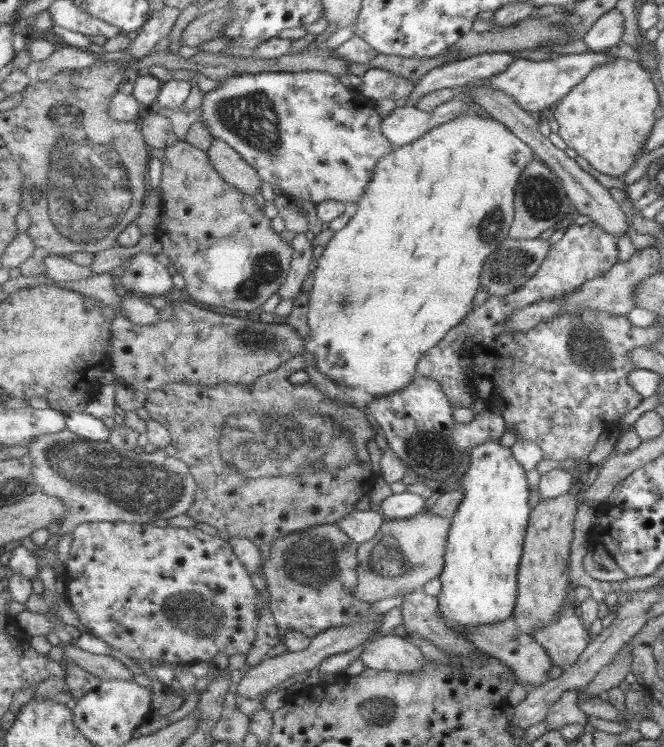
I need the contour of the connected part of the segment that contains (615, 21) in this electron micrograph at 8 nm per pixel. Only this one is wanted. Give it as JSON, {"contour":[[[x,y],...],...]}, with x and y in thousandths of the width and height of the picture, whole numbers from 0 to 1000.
{"contour":[[[926,11],[907,19],[877,47],[887,67],[902,71],[926,62],[934,55],[940,39],[940,24]]]}

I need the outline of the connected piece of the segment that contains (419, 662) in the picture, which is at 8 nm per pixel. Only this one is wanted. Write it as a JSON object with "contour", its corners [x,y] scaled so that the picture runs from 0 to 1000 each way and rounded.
{"contour":[[[586,847],[550,862],[542,882],[557,894],[569,898],[628,900],[642,892],[631,865],[608,853]]]}

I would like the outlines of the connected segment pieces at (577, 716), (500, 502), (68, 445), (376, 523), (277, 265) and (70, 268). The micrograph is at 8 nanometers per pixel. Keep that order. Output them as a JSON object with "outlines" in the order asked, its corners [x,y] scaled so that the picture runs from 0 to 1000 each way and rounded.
{"outlines":[[[[852,924],[845,932],[824,948],[819,959],[822,977],[843,977],[852,969],[872,969],[877,973],[883,969],[881,956],[869,948],[867,934],[870,924]]],[[[735,589],[711,597],[700,606],[706,612],[706,627],[694,640],[697,669],[681,693],[681,708],[675,718],[669,766],[664,767],[666,788],[663,823],[672,833],[690,838],[718,838],[759,831],[771,825],[777,806],[777,767],[786,738],[795,688],[794,643],[788,625],[777,617],[767,598],[758,598],[747,589]]],[[[101,574],[51,586],[42,600],[42,608],[50,613],[47,629],[60,656],[93,667],[102,677],[102,687],[92,701],[92,714],[108,714],[123,699],[197,697],[248,701],[262,691],[283,687],[295,671],[298,648],[288,635],[285,622],[267,609],[255,610],[245,601],[236,601],[229,606],[218,606],[215,600],[178,601],[164,590],[131,588]]],[[[535,683],[518,691],[509,703],[535,726],[548,727],[559,723],[580,699],[580,691],[571,685],[556,683]]],[[[279,189],[253,195],[248,202],[241,245],[247,282],[235,315],[255,351],[280,376],[286,400],[358,418],[389,415],[428,383],[446,335],[411,309],[408,293],[387,277],[381,261],[369,260],[337,240],[312,203]]],[[[74,341],[56,352],[56,364],[84,378],[113,378],[134,373],[140,367],[134,356],[122,356],[95,343]]]]}

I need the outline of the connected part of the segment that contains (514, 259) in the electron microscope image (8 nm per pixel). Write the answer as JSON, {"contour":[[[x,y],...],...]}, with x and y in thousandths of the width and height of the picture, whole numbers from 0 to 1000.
{"contour":[[[762,316],[729,349],[723,373],[724,387],[730,388],[735,396],[745,399],[764,398],[765,394],[776,392],[779,386],[788,383],[788,379],[794,378],[809,361],[825,336],[825,328],[824,321],[812,317],[779,321]]]}

